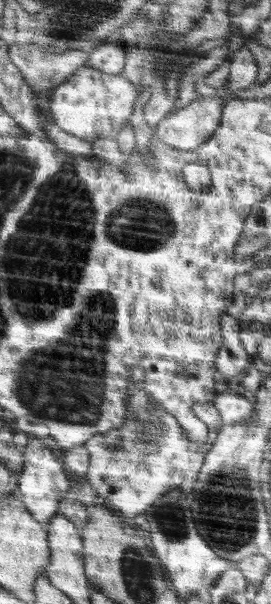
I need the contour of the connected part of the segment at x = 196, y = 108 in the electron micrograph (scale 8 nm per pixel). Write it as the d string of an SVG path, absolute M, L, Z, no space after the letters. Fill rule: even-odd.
M199 96L181 109L169 112L154 135L169 147L193 151L203 145L221 123L222 107L228 100Z

